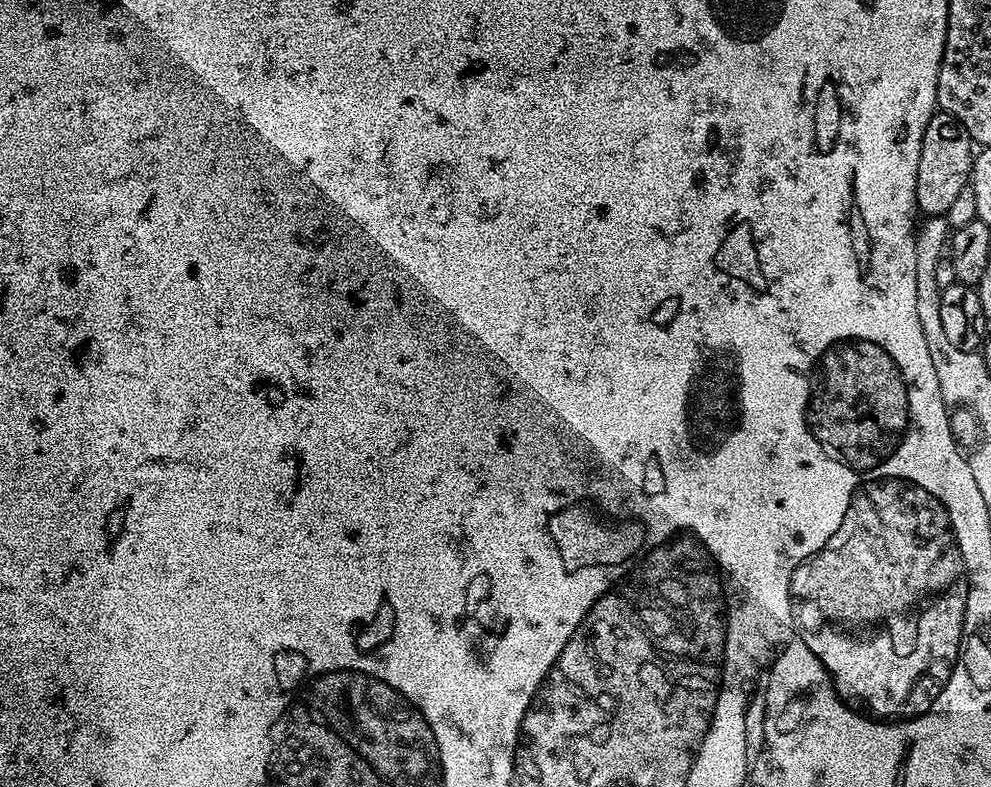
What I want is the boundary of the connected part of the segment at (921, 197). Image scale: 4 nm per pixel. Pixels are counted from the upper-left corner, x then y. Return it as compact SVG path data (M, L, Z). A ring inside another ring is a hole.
M935 111L926 126L926 134L922 134L922 150L918 158L918 178L916 179L916 207L925 217L947 216L950 206L964 188L969 187L972 178L972 158L974 145L966 126L954 118L949 112Z

